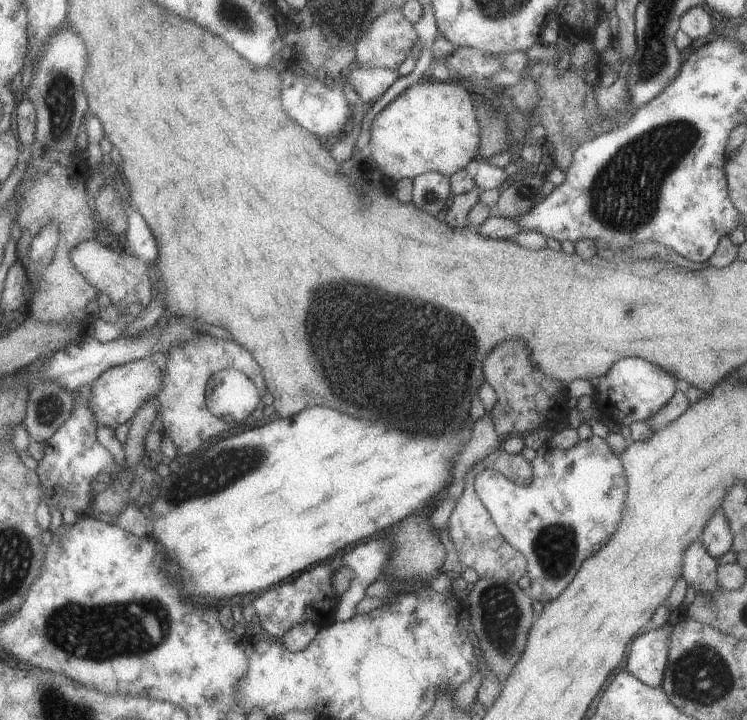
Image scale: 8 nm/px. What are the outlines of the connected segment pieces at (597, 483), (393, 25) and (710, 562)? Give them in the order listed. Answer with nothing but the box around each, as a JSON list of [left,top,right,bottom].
[[474,435,628,604],[356,9,417,71],[682,541,717,595]]

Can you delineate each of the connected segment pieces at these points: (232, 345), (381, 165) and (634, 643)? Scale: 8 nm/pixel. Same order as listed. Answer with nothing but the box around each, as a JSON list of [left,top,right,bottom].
[[158,335,267,456],[366,79,480,182],[624,624,669,687]]

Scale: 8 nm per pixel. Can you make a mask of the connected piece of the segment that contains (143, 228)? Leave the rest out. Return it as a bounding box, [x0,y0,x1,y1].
[124,198,160,264]

